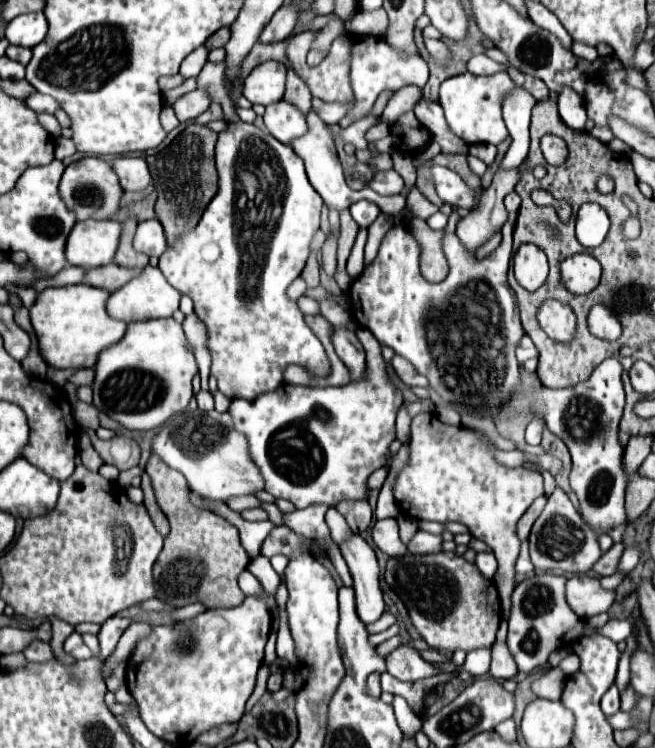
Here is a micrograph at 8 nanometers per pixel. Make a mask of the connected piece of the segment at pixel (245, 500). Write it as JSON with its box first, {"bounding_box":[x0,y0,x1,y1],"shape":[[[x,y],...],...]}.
{"bounding_box":[228,497,260,513],"shape":[[[236,497],[236,499],[230,499],[228,501],[228,507],[236,513],[242,513],[244,509],[254,509],[254,507],[260,507],[260,499],[256,497]]]}

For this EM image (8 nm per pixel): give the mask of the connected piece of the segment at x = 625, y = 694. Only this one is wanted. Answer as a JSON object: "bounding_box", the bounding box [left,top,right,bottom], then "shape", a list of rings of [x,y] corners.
{"bounding_box":[620,685,636,711],"shape":[[[628,685],[626,691],[622,691],[620,695],[622,695],[620,697],[622,699],[622,711],[632,711],[636,705],[636,691],[632,689],[632,685]]]}

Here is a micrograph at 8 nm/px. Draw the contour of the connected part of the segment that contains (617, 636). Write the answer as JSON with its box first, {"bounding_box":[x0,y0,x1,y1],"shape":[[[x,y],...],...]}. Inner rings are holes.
{"bounding_box":[592,619,632,643],"shape":[[[610,619],[604,627],[600,627],[600,629],[592,629],[592,631],[594,631],[594,633],[602,633],[604,637],[608,637],[608,639],[620,643],[620,641],[624,641],[624,639],[632,633],[632,625],[630,625],[630,621]]]}

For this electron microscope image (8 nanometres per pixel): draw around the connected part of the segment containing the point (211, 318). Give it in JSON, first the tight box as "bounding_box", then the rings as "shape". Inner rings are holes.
{"bounding_box":[160,119,330,399],"shape":[[[238,119],[228,123],[228,127],[218,133],[216,169],[220,171],[218,193],[206,207],[200,223],[192,231],[184,233],[174,243],[174,247],[168,247],[164,251],[164,255],[160,257],[160,271],[170,281],[170,285],[192,299],[194,313],[206,327],[206,345],[212,355],[212,375],[216,375],[218,379],[218,389],[230,399],[254,399],[264,391],[274,391],[276,387],[280,387],[282,371],[290,363],[302,365],[316,377],[326,377],[330,373],[330,361],[324,353],[324,347],[304,323],[304,315],[300,313],[296,303],[286,297],[288,285],[302,273],[306,265],[306,259],[310,255],[310,241],[318,231],[322,209],[322,197],[310,185],[302,159],[296,157],[296,153],[288,145],[276,141],[270,133],[264,133],[256,125]],[[250,147],[266,147],[270,167],[274,169],[276,165],[276,169],[280,169],[280,207],[276,209],[276,223],[270,215],[272,227],[250,227],[250,231],[240,231],[240,227],[236,227],[236,161],[240,153],[250,151]]]}

